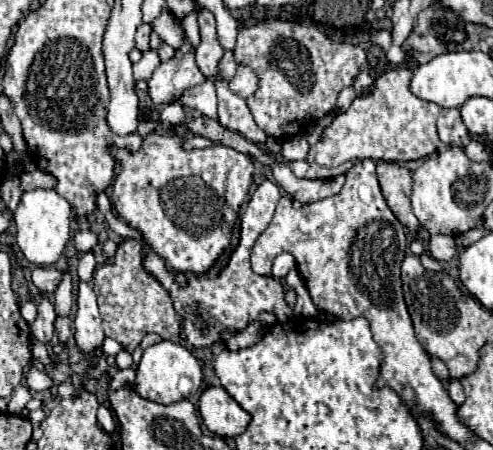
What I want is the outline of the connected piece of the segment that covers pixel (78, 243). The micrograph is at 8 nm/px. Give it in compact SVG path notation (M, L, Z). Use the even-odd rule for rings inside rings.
M79 232L79 234L75 234L75 248L79 248L79 250L91 250L95 246L95 242L97 240L95 240L93 232ZM87 246L91 246L91 248L87 248Z

